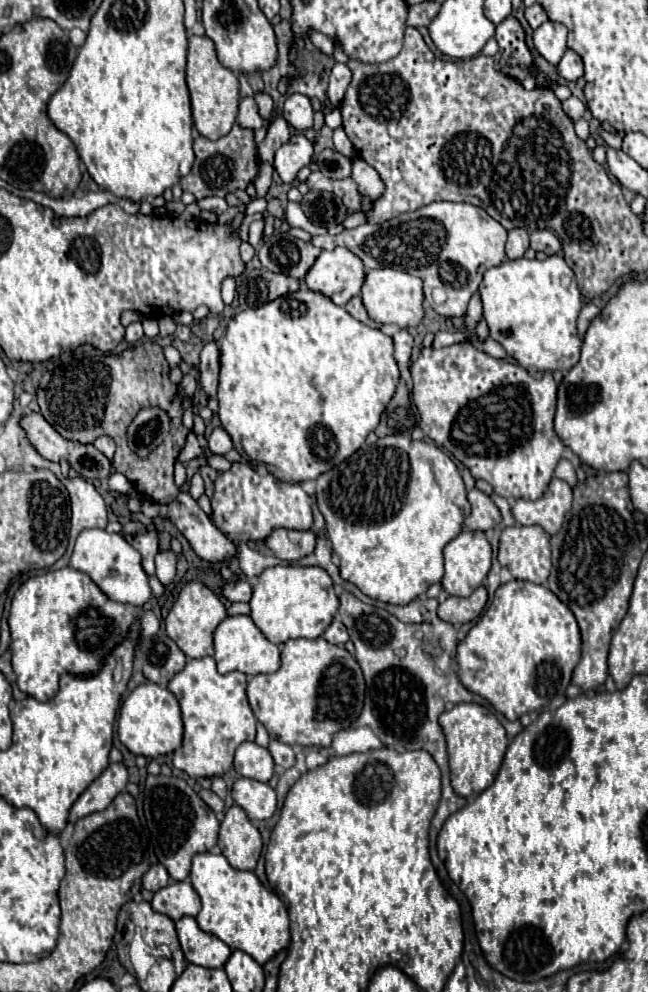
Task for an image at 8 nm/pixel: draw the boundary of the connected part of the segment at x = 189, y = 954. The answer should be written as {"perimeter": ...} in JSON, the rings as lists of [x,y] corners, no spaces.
{"perimeter":[[[184,916],[182,920],[176,922],[176,932],[186,960],[196,966],[220,968],[232,954],[232,950],[222,940],[202,932],[196,920],[190,916]]]}

